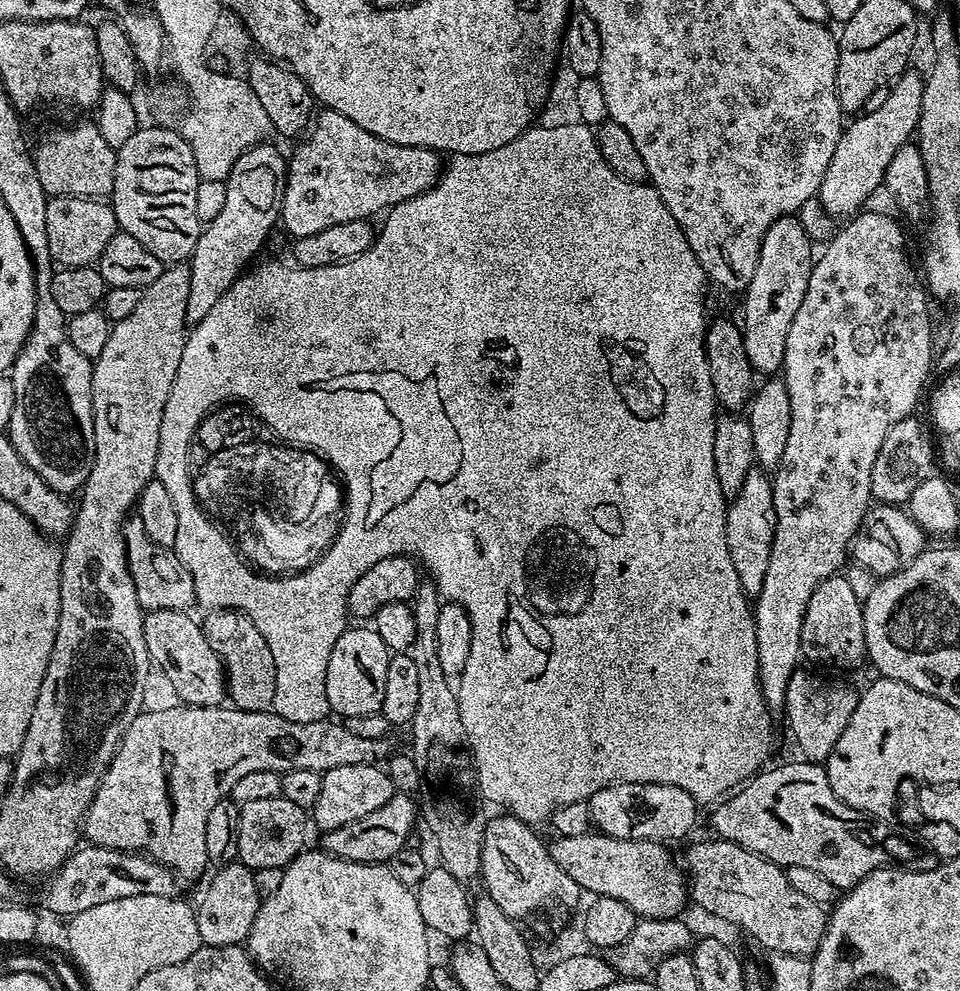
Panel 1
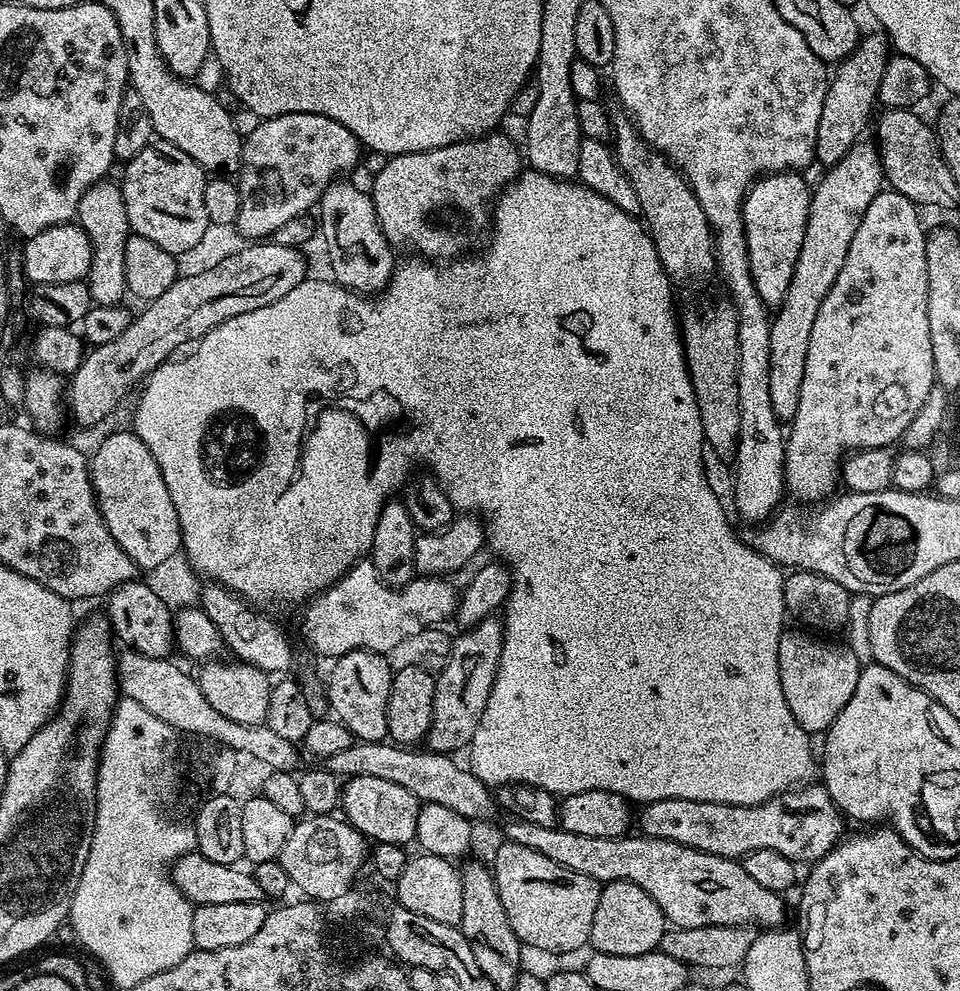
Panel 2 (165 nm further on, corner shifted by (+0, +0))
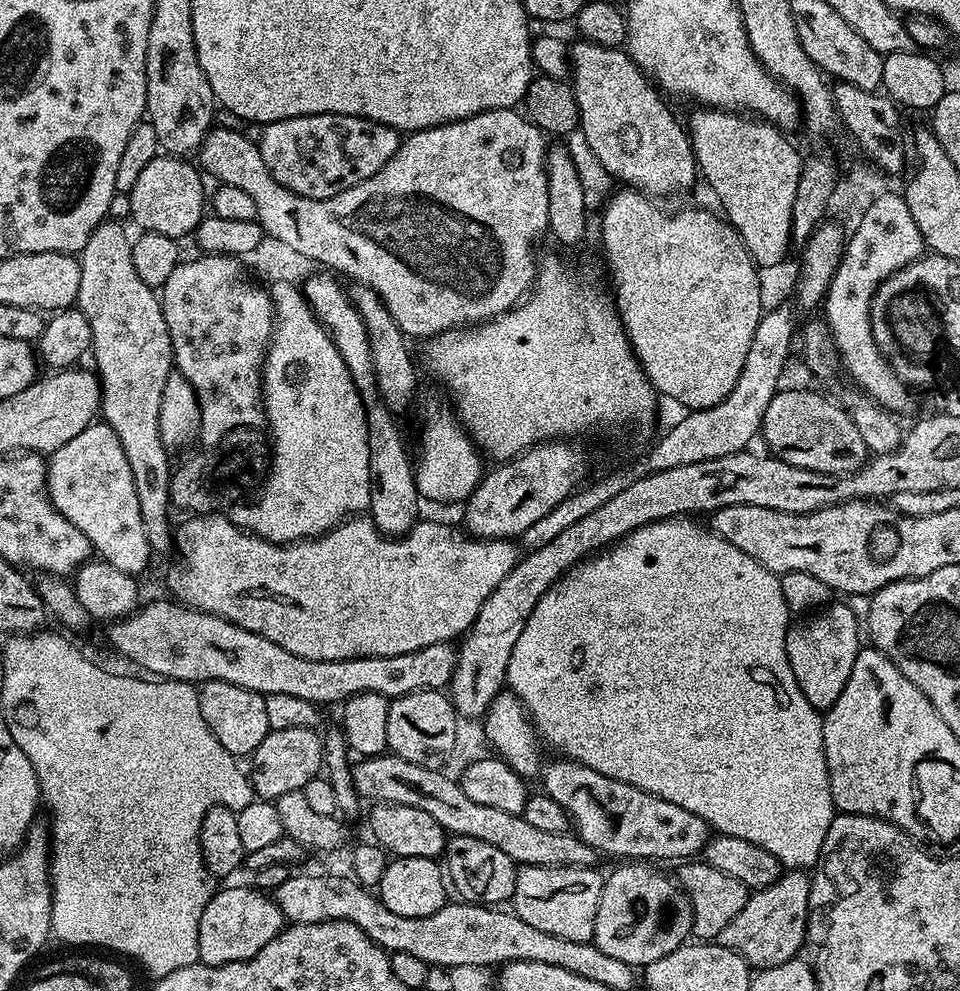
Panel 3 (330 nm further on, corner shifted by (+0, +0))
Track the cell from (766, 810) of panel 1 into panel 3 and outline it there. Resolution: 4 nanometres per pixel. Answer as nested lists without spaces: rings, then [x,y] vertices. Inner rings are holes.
[[[505,690],[498,693],[488,711],[482,717],[485,738],[491,751],[499,756],[518,773],[519,776],[531,778],[540,772],[540,780],[544,783],[543,795],[554,798],[558,806],[568,813],[568,819],[575,835],[586,842],[598,854],[604,852],[608,856],[624,856],[629,861],[660,862],[656,860],[676,860],[684,862],[695,854],[703,853],[705,844],[710,839],[708,823],[698,814],[690,814],[690,810],[682,810],[682,806],[674,806],[674,802],[666,802],[666,798],[658,798],[649,792],[638,790],[638,786],[630,786],[626,782],[618,782],[614,778],[606,778],[606,774],[598,774],[598,770],[590,770],[586,766],[576,764],[567,758],[552,758],[549,764],[540,768],[540,748],[538,733],[532,726],[532,718],[525,710],[520,700],[511,692]]]

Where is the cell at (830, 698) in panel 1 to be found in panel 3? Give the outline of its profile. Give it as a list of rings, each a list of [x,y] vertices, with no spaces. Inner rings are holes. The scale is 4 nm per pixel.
[[[847,602],[829,603],[819,609],[815,614],[809,615],[801,624],[793,623],[786,634],[786,658],[790,662],[790,670],[794,670],[796,685],[802,690],[802,694],[808,700],[809,705],[817,710],[827,710],[838,702],[838,694],[846,686],[850,678],[850,670],[854,670],[854,658],[858,658],[862,647],[862,624],[857,620],[854,610],[850,610]]]

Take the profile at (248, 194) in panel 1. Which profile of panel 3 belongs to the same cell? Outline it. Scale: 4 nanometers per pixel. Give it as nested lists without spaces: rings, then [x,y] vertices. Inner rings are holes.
[[[314,114],[313,116],[286,118],[273,124],[263,125],[261,132],[264,133],[258,136],[260,153],[266,166],[270,166],[270,174],[274,174],[274,178],[278,178],[278,182],[282,182],[286,190],[315,200],[330,198],[378,174],[378,170],[382,170],[382,166],[386,166],[386,162],[394,158],[402,139],[401,133],[385,124],[379,124],[361,116],[339,116],[338,114]]]

